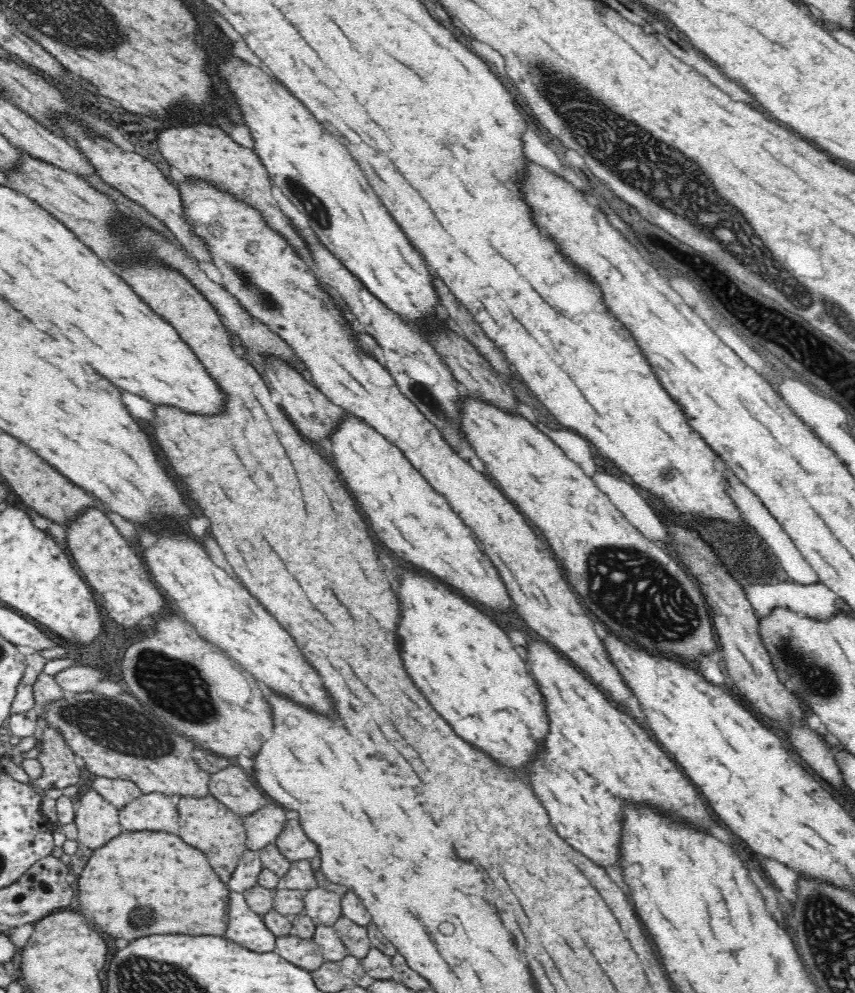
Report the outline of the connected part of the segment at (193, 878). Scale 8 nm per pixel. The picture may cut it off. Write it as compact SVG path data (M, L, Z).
M123 830L92 851L78 878L79 910L112 940L140 940L140 936L164 934L212 934L224 936L228 924L229 886L222 884L204 852L184 844L176 834Z

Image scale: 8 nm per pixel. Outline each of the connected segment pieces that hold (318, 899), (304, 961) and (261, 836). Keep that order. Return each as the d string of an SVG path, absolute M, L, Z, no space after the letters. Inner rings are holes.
M320 886L303 893L303 912L315 925L333 926L341 917L340 896Z
M294 933L275 937L274 950L284 960L310 972L316 971L325 961L313 939L303 939Z
M268 802L260 810L243 817L243 823L247 832L247 848L262 851L275 842L285 827L286 810Z

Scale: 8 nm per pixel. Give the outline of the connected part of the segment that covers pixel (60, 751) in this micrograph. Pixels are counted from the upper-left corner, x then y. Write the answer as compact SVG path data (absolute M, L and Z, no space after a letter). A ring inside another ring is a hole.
M45 724L42 737L39 740L41 752L37 760L42 766L39 777L32 779L30 789L40 795L42 801L46 798L48 790L62 790L67 786L80 785L80 769L78 759L68 745L60 738L60 734L52 730L50 724Z

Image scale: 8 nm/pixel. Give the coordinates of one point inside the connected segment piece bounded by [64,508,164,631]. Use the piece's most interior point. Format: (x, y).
(108, 563)

